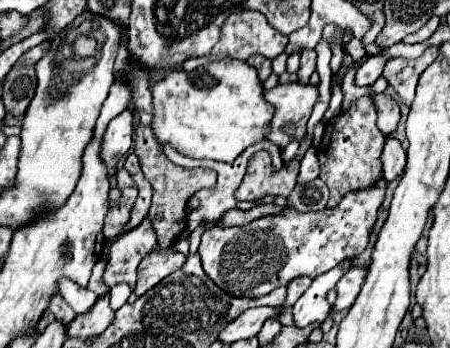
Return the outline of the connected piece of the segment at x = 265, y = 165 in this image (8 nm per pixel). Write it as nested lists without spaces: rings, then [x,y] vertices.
[[[305,137],[301,141],[301,149],[297,153],[297,159],[291,163],[285,163],[279,171],[273,171],[271,167],[271,157],[267,153],[255,153],[249,161],[247,175],[237,189],[237,199],[239,201],[255,201],[261,199],[265,193],[271,195],[289,195],[293,191],[293,185],[297,181],[299,173],[299,161],[305,155],[305,151],[311,147],[311,141]]]

